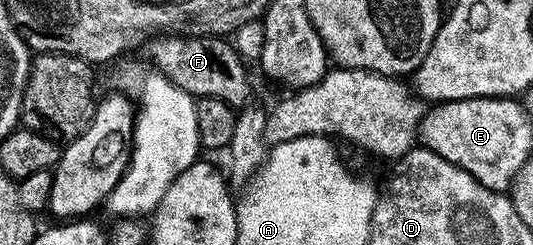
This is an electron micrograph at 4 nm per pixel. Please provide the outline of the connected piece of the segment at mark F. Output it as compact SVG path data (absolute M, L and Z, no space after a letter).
M163 34L150 37L147 43L149 43L149 58L154 62L150 63L155 67L157 73L163 75L167 80L171 80L171 84L175 84L175 88L193 95L194 99L214 98L226 102L234 108L241 108L250 101L249 78L245 75L247 66L237 55L232 41L226 40L224 37L193 38Z

